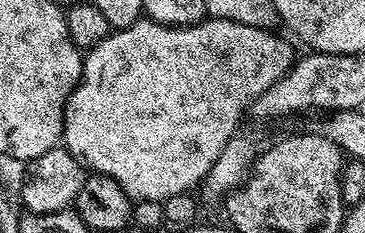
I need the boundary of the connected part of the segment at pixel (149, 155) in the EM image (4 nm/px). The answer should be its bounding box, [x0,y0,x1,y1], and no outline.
[62,16,297,201]

